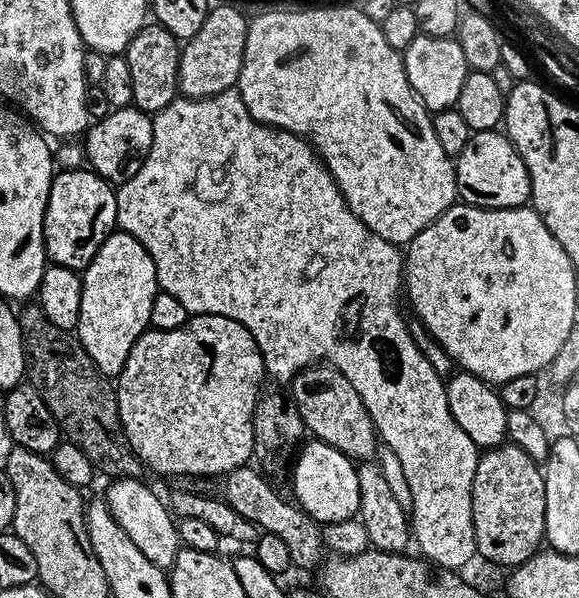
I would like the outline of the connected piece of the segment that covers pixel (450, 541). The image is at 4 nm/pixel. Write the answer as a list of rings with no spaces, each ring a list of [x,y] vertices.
[[[239,91],[223,92],[217,96],[211,96],[205,100],[190,100],[187,98],[177,98],[176,101],[166,110],[155,113],[154,116],[154,146],[150,150],[150,154],[146,158],[146,162],[142,166],[142,170],[138,170],[138,174],[134,174],[134,178],[130,178],[126,183],[119,185],[116,201],[118,202],[118,218],[116,219],[119,231],[128,232],[134,238],[138,238],[138,242],[142,242],[146,246],[146,250],[150,254],[150,258],[154,258],[154,266],[158,274],[158,282],[161,289],[168,292],[178,302],[186,308],[192,316],[221,316],[222,318],[230,318],[234,322],[238,322],[242,326],[246,326],[246,330],[250,330],[250,334],[258,342],[260,353],[264,355],[264,366],[269,377],[277,376],[280,380],[291,382],[295,380],[296,375],[301,370],[312,367],[317,362],[332,365],[338,369],[346,378],[350,378],[350,382],[354,386],[354,390],[358,390],[358,394],[362,394],[362,402],[366,402],[366,410],[370,410],[371,418],[376,423],[376,430],[379,439],[387,448],[393,449],[400,458],[400,463],[404,469],[406,480],[410,485],[413,496],[413,509],[410,513],[410,530],[412,533],[415,545],[418,544],[425,559],[431,560],[432,563],[439,565],[440,568],[450,569],[452,571],[464,570],[474,558],[477,559],[477,540],[476,531],[473,526],[473,486],[474,476],[477,474],[478,462],[480,461],[482,452],[472,438],[462,429],[460,423],[456,422],[452,412],[450,412],[449,396],[445,381],[436,373],[434,366],[430,366],[430,362],[426,362],[426,358],[422,354],[419,344],[412,337],[412,328],[410,324],[404,321],[404,316],[400,313],[400,296],[402,300],[402,289],[406,284],[406,256],[397,245],[386,242],[386,238],[382,238],[378,234],[374,234],[374,230],[367,228],[364,223],[354,214],[354,210],[350,210],[350,206],[346,202],[346,198],[342,194],[342,190],[336,185],[336,179],[332,176],[332,171],[328,169],[327,164],[320,159],[315,148],[308,143],[302,136],[296,136],[293,132],[286,132],[282,128],[270,128],[267,124],[259,124],[258,121],[250,114],[250,110],[246,106],[246,102],[240,96]]]

